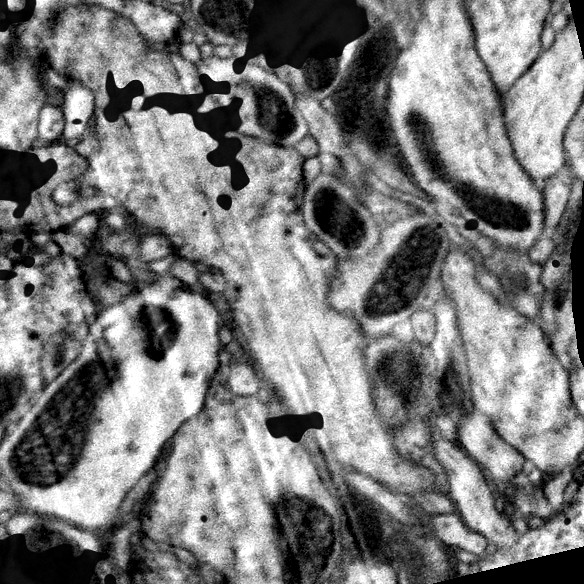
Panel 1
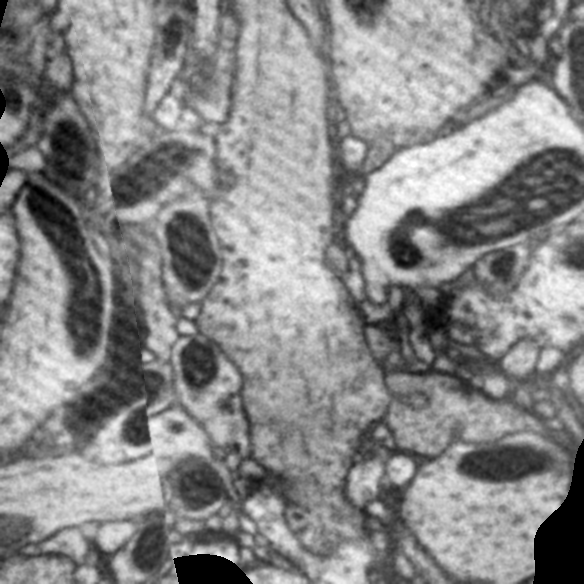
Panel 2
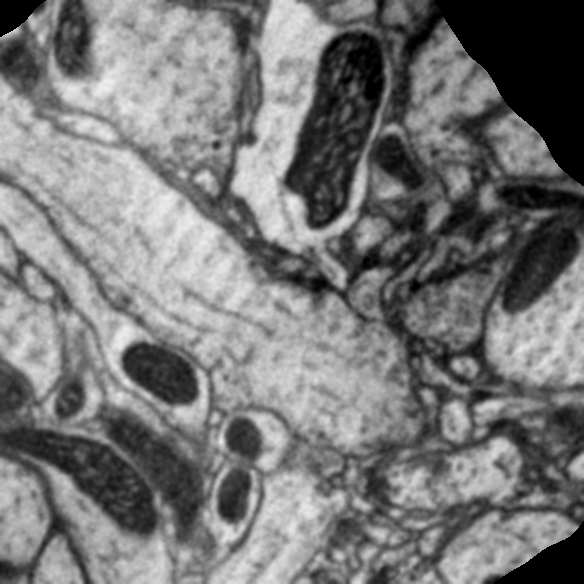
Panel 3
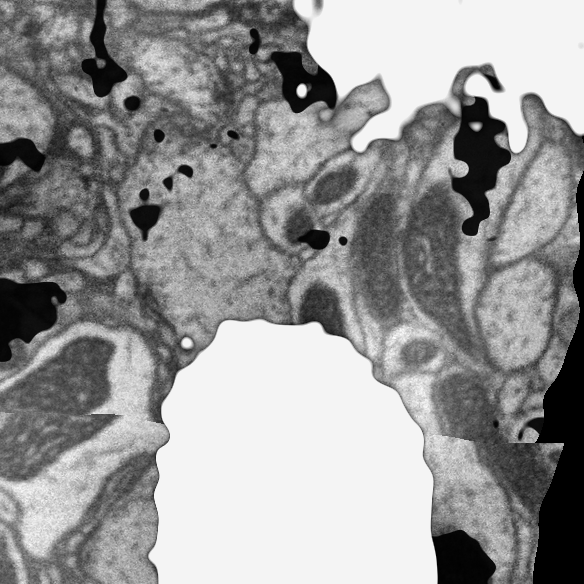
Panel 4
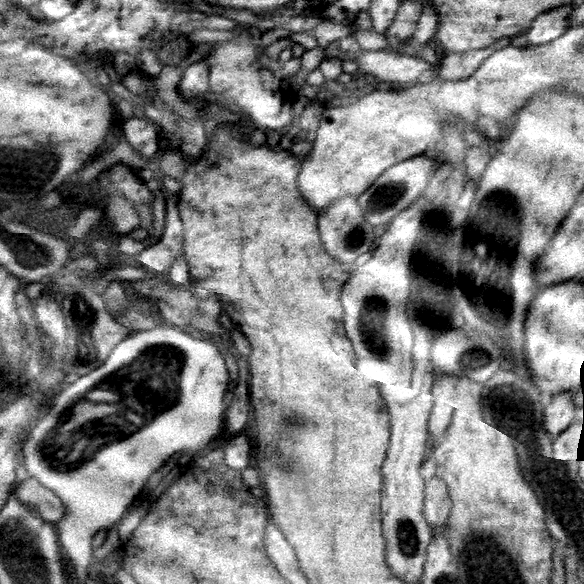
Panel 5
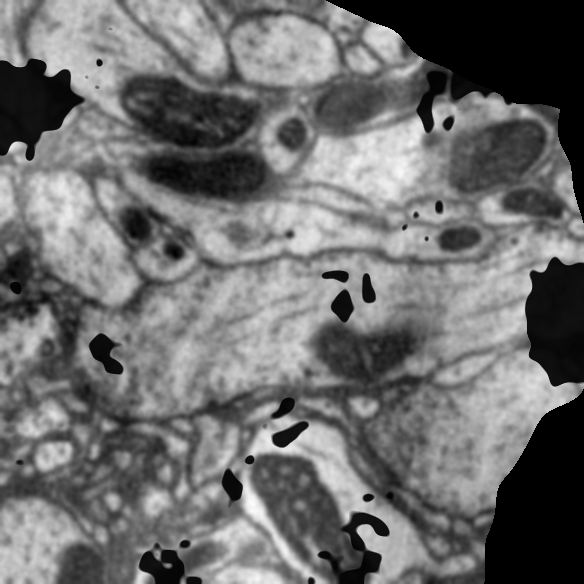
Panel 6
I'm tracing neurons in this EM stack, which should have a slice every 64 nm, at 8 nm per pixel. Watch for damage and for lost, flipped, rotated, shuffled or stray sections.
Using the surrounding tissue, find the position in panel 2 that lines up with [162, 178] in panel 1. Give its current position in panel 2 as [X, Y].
[327, 369]

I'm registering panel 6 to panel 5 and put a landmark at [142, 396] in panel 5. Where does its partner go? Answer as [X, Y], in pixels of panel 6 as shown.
[301, 495]

